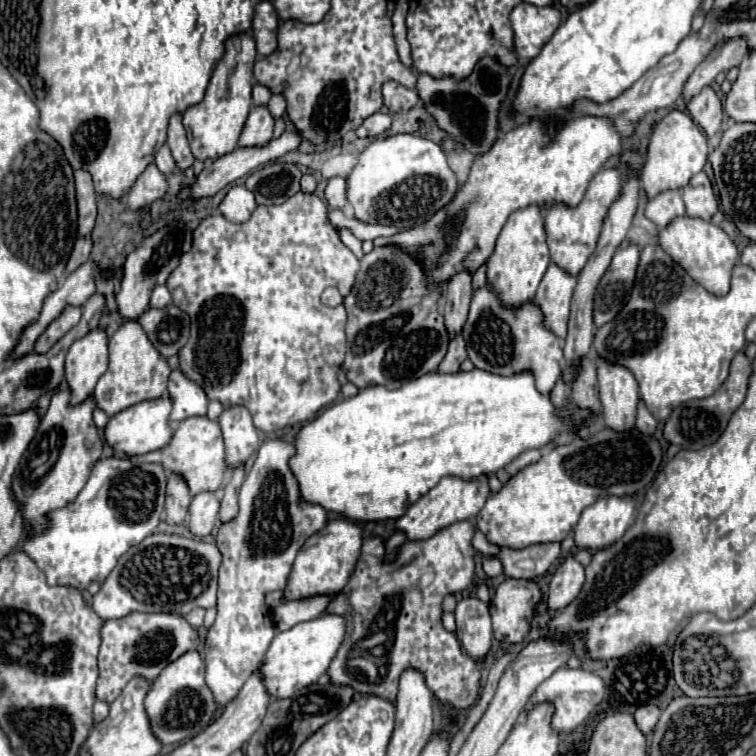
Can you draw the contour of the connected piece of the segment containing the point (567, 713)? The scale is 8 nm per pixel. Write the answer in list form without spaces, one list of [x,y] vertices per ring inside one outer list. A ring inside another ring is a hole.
[[[561,668],[551,678],[547,678],[539,686],[539,690],[535,690],[535,694],[531,696],[531,702],[533,704],[543,702],[543,698],[547,698],[547,702],[555,702],[553,726],[555,730],[561,732],[561,730],[573,730],[579,724],[583,724],[591,716],[591,712],[603,702],[603,696],[605,696],[605,684],[597,674],[587,672],[583,668],[577,668],[577,670]]]

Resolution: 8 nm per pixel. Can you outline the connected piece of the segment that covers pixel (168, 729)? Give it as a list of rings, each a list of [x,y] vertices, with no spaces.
[[[189,650],[187,654],[171,662],[171,666],[167,666],[163,674],[159,674],[159,678],[153,680],[153,688],[145,698],[145,708],[151,718],[153,734],[163,744],[191,740],[211,722],[217,704],[213,700],[211,690],[205,684],[205,662],[197,650]]]

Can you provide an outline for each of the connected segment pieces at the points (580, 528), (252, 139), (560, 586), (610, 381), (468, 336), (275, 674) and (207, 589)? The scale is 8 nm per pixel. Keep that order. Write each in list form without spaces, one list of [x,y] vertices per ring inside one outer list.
[[[599,498],[595,504],[583,510],[575,528],[577,548],[589,548],[591,552],[615,544],[625,530],[635,522],[635,502],[627,498]]]
[[[253,106],[241,132],[239,146],[259,146],[259,142],[267,142],[267,138],[273,136],[273,122],[267,106]]]
[[[567,556],[559,564],[549,582],[549,598],[547,598],[549,608],[553,610],[567,608],[579,596],[583,584],[585,584],[583,566],[573,556]]]
[[[597,356],[599,400],[603,406],[605,424],[613,430],[631,430],[635,426],[639,386],[631,370]]]
[[[485,284],[473,292],[467,322],[461,330],[467,342],[469,360],[493,374],[519,374],[523,370],[533,370],[539,390],[549,394],[561,374],[559,364],[563,360],[561,340],[543,326],[543,312],[535,302],[525,302],[519,308],[505,308],[501,298]]]
[[[323,614],[315,620],[301,622],[291,630],[275,634],[259,670],[263,670],[263,680],[267,682],[267,690],[277,698],[289,698],[297,690],[311,686],[323,676],[335,658],[343,636],[345,636],[347,620],[339,614]]]
[[[151,534],[141,544],[133,546],[123,554],[119,564],[113,568],[109,578],[101,584],[99,592],[93,596],[93,610],[101,618],[123,618],[133,610],[137,612],[175,612],[189,614],[193,608],[211,608],[217,600],[217,570],[221,564],[221,552],[215,544],[173,536],[173,534]]]

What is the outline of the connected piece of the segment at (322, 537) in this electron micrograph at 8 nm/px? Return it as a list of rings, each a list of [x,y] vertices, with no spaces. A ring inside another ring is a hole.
[[[343,518],[331,520],[323,530],[307,538],[303,548],[299,550],[289,576],[289,584],[285,588],[285,598],[299,600],[317,594],[341,592],[355,570],[355,564],[361,554],[361,544],[363,544],[363,528],[359,524]]]

